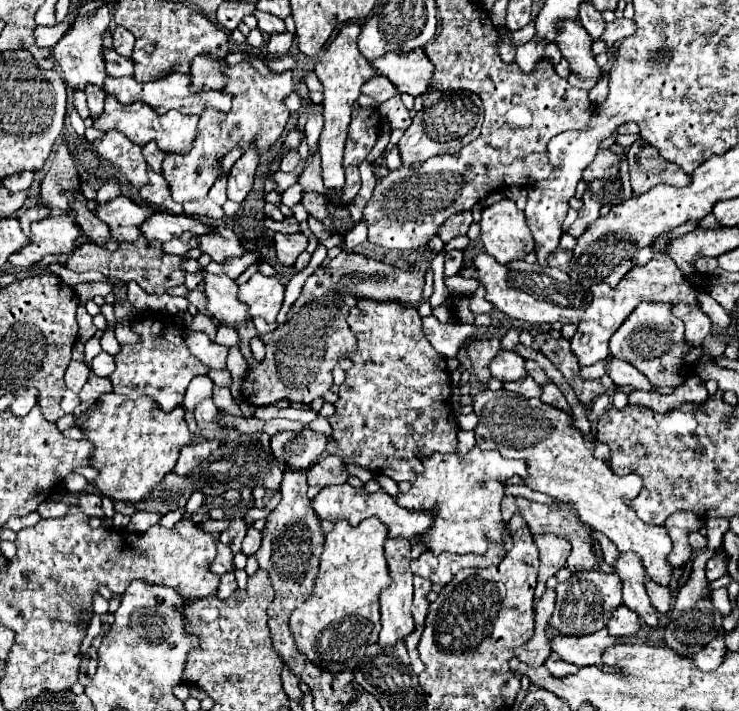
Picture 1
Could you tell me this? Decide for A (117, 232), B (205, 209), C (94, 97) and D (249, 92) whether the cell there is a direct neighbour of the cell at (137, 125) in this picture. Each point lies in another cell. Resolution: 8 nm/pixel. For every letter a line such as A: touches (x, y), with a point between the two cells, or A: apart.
A: apart
B: apart
C: touches (103, 108)
D: touches (192, 141)

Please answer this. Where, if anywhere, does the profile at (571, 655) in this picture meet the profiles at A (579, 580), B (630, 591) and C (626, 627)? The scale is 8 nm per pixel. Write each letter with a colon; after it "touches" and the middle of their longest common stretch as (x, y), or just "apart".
A: touches (578, 636)
B: apart
C: touches (614, 635)

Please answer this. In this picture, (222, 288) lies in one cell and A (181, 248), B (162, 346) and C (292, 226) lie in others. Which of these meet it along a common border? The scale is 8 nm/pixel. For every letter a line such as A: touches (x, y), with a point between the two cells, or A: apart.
A: apart
B: apart
C: apart

